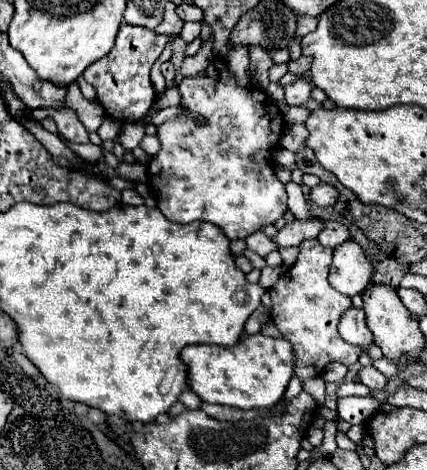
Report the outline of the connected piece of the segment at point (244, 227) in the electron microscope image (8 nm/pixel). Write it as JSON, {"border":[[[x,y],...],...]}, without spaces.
{"border":[[[212,59],[206,71],[196,77],[184,77],[178,85],[182,93],[182,105],[206,119],[206,125],[196,125],[192,117],[178,117],[158,127],[162,141],[160,151],[150,159],[148,173],[156,191],[158,209],[166,219],[174,223],[208,221],[218,225],[230,239],[246,239],[266,225],[276,223],[286,211],[286,189],[274,175],[274,163],[252,163],[252,155],[260,149],[280,149],[280,135],[284,129],[284,117],[274,101],[258,89],[242,89],[236,85],[224,59]]]}

